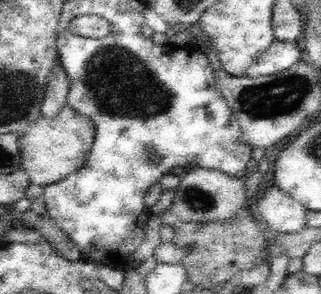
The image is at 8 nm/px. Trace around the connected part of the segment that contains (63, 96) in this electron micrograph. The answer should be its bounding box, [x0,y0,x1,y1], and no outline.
[41,61,70,117]

